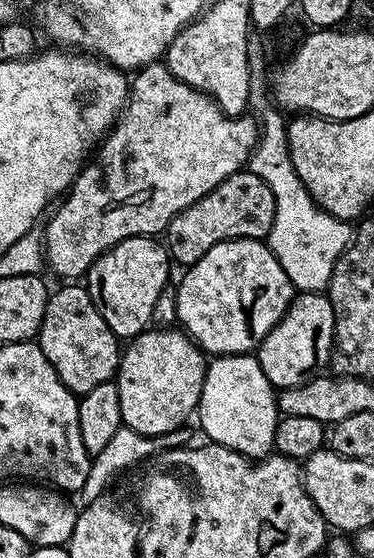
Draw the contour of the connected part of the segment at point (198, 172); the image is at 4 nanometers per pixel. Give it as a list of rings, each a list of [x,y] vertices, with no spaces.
[[[164,63],[141,66],[132,74],[124,111],[99,146],[101,157],[94,156],[86,164],[63,200],[52,210],[53,218],[44,222],[45,265],[65,277],[61,279],[81,279],[88,274],[96,257],[123,239],[164,234],[179,211],[191,207],[191,203],[219,187],[223,179],[248,166],[258,132],[254,118],[252,121],[249,115],[228,117],[207,94],[175,79]]]

